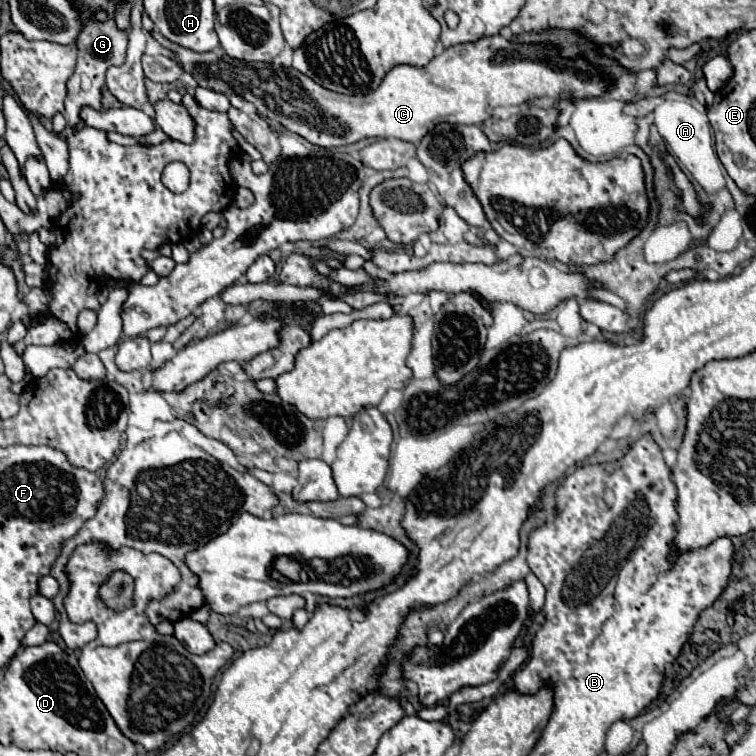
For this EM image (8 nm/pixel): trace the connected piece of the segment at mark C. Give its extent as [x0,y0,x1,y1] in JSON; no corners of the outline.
[153,32,615,148]

